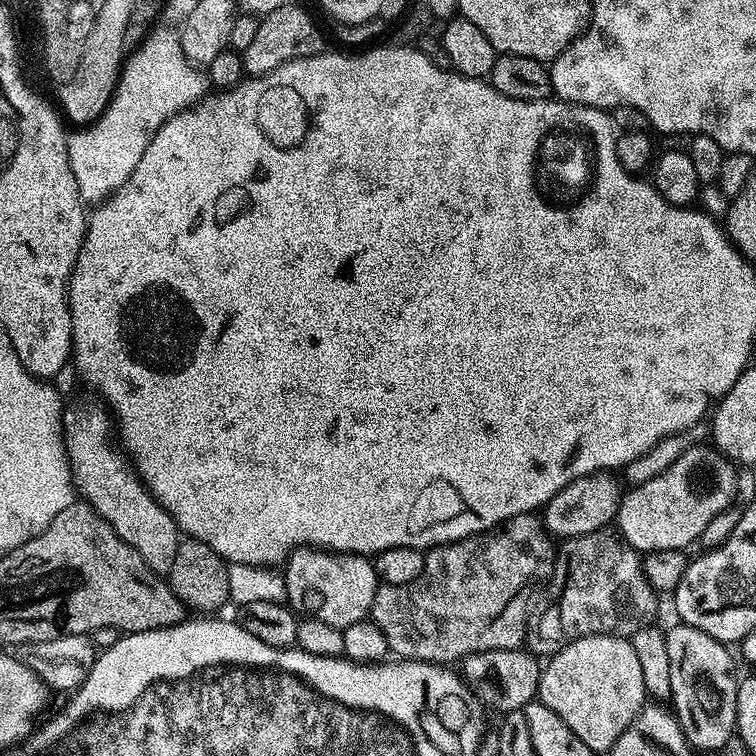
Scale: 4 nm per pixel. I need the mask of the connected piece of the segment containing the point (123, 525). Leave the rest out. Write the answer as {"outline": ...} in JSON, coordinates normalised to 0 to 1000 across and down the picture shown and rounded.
{"outline":[[[106,529],[102,534],[91,533],[85,541],[85,599],[95,624],[99,649],[110,665],[118,667],[149,698],[156,712],[161,712],[177,728],[183,728],[183,733],[188,733],[200,757],[221,759],[230,743],[230,733],[235,733],[241,705],[228,681],[210,665],[196,640],[190,638],[176,610],[164,598],[161,601],[153,594],[153,587],[148,583],[149,552],[144,541],[136,533],[132,534],[126,534],[122,529]]]}

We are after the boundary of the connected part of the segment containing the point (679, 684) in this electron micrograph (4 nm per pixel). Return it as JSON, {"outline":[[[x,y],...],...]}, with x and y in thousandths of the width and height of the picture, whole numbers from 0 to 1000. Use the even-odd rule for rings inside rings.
{"outline":[[[903,823],[880,835],[881,860],[886,865],[886,937],[902,960],[902,971],[922,996],[951,996],[960,976],[974,967],[976,893],[964,853],[939,844],[929,833]]]}

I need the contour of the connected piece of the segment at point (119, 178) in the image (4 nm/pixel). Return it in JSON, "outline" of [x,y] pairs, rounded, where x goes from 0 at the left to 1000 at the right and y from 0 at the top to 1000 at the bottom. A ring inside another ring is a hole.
{"outline":[[[202,36],[175,67],[173,74],[165,79],[164,90],[159,95],[159,107],[153,111],[151,124],[135,152],[123,164],[107,168],[101,176],[90,180],[93,225],[98,225],[106,262],[112,271],[131,271],[148,255],[155,254],[172,235],[177,220],[188,214],[188,204],[193,204],[193,193],[198,193],[208,172],[228,153],[253,144],[261,135],[269,134],[272,127],[270,120],[276,120],[276,102],[257,89],[246,77],[246,71],[241,71],[237,46],[229,38],[226,42],[222,37],[212,36]]]}

